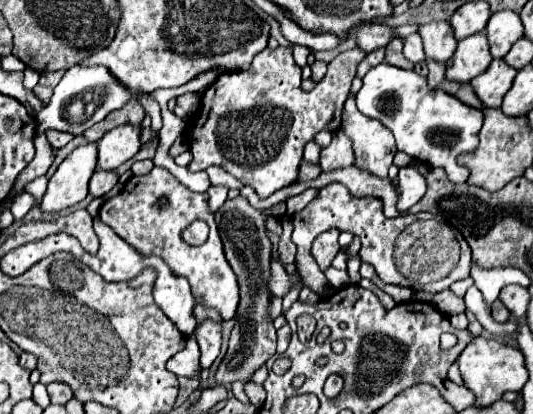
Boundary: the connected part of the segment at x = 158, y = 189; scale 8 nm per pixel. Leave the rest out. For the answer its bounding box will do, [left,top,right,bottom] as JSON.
[99,166,239,320]

